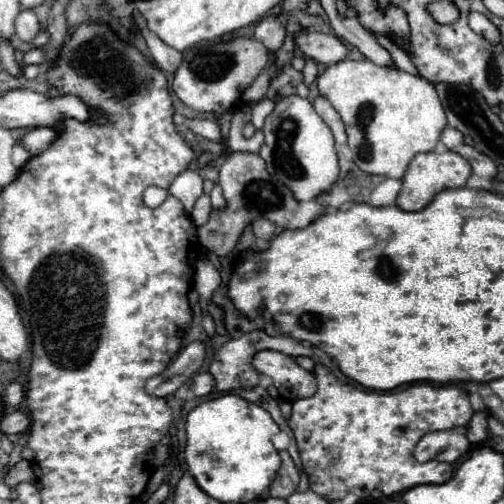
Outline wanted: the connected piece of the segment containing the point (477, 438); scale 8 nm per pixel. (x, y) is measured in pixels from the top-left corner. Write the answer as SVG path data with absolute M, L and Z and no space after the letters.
M479 411L473 415L473 419L467 425L467 439L473 445L481 445L483 441L487 441L489 433L487 433L487 411Z

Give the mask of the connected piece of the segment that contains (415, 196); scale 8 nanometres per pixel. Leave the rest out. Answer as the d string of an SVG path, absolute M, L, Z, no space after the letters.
M453 151L419 153L417 157L413 157L413 161L409 163L409 169L403 175L403 187L395 199L395 205L403 211L421 211L421 209L425 209L425 205L429 205L429 201L433 201L433 197L439 191L443 191L447 187L463 187L467 183L469 175L471 175L469 163Z

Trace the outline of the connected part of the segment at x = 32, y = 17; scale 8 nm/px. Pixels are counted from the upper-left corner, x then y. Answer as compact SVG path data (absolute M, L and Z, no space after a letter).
M21 11L19 17L15 19L15 35L21 41L33 41L35 35L39 33L39 29L41 29L41 25L33 11Z

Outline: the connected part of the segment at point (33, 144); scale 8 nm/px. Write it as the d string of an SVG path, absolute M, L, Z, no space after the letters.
M39 127L39 129L31 129L27 135L21 137L23 145L29 149L31 155L39 155L45 149L49 149L49 145L55 141L57 131L49 129L49 127Z

